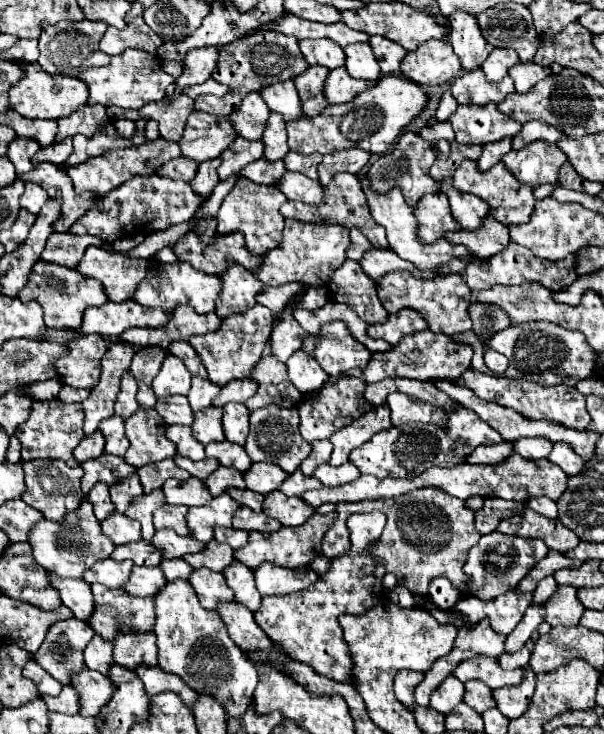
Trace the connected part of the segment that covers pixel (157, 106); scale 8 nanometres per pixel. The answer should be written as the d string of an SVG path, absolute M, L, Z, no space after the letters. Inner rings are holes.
M178 95L172 101L158 101L152 105L144 105L144 109L138 111L122 111L122 117L126 119L154 119L158 121L158 129L160 129L160 137L168 139L168 141L178 141L180 133L184 131L184 121L188 119L188 115L194 111L194 101L188 95Z

